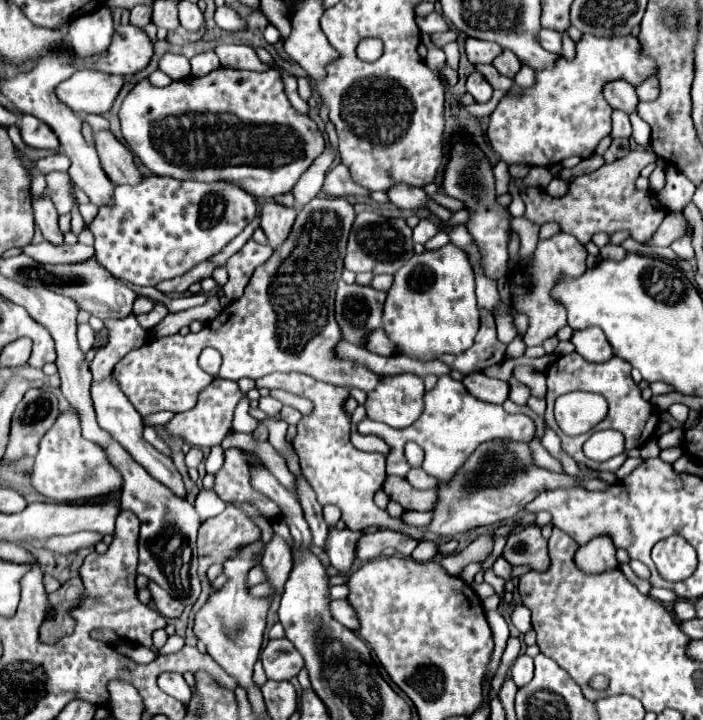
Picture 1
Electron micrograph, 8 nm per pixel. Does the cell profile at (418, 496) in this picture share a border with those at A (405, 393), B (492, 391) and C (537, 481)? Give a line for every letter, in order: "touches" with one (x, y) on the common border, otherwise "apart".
A: apart
B: apart
C: touches (437, 499)

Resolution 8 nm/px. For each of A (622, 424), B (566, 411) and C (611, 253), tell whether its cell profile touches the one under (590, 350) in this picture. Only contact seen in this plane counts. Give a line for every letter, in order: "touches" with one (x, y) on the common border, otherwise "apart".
A: touches (590, 360)
B: apart
C: apart

